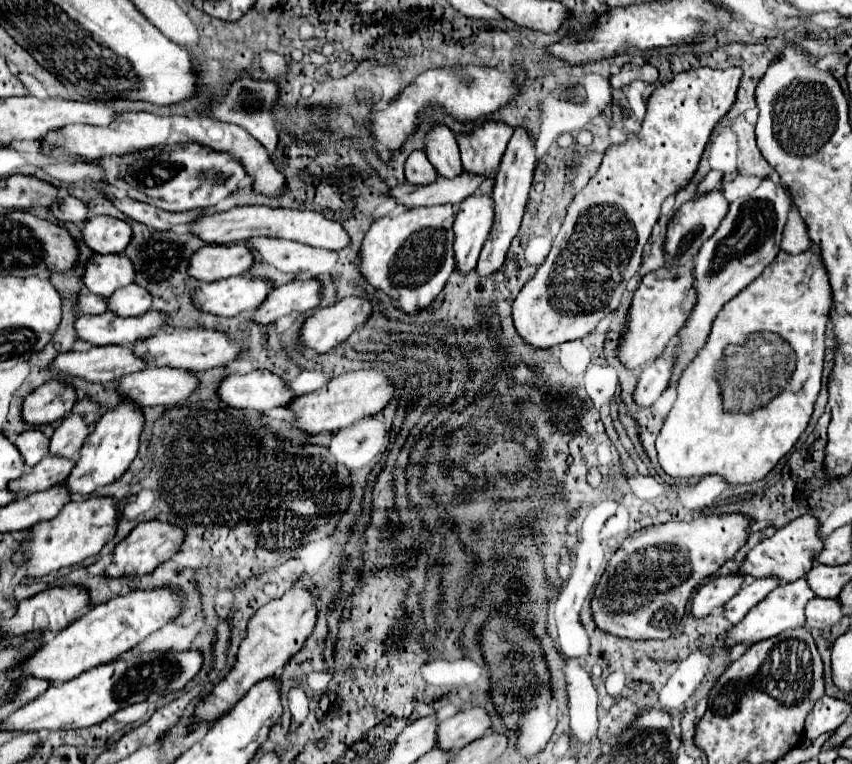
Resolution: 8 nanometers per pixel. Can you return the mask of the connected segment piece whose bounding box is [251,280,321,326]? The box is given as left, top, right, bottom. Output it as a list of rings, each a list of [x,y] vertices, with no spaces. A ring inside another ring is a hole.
[[[293,280],[275,288],[261,302],[261,306],[253,310],[251,320],[255,324],[267,326],[267,324],[273,324],[277,318],[287,316],[291,312],[305,314],[317,308],[319,302],[321,302],[321,296],[319,296],[317,280]]]

